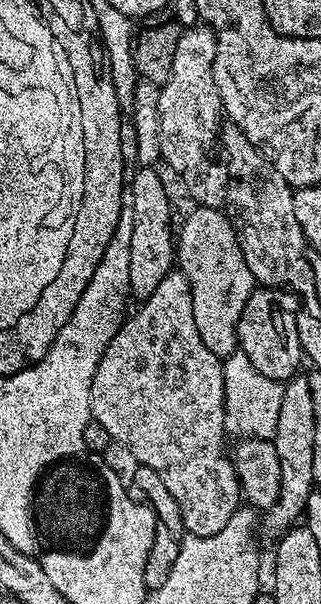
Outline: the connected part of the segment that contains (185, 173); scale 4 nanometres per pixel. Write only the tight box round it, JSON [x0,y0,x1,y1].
[158,26,228,208]

